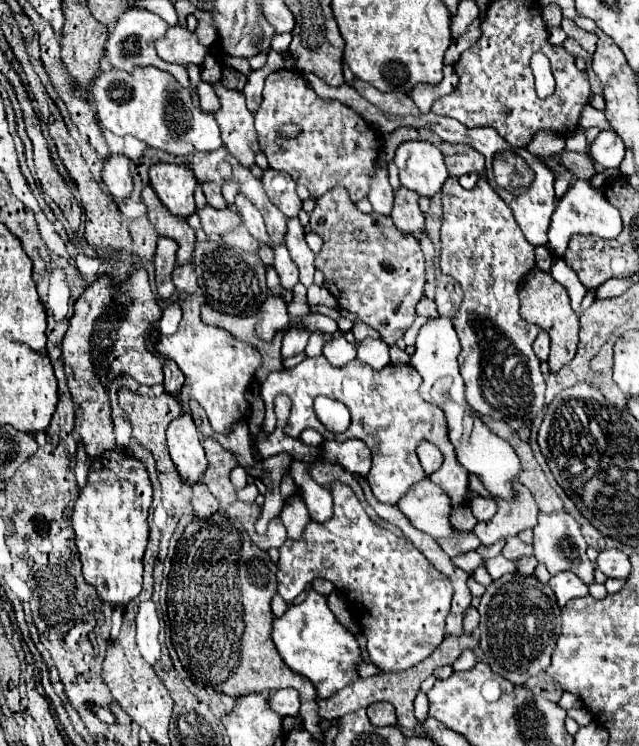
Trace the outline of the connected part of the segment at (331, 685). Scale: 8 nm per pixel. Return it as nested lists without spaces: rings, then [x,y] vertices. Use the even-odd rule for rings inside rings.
[[[308,591],[308,597],[300,605],[290,605],[282,617],[274,619],[272,639],[286,665],[306,675],[314,683],[320,699],[328,699],[332,693],[358,679],[356,665],[362,661],[360,649],[350,631],[344,629],[328,609],[326,597],[316,591]]]

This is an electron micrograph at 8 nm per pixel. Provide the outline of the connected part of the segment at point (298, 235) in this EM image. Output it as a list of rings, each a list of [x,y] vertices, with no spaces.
[[[298,217],[288,219],[288,235],[286,235],[286,247],[290,251],[292,261],[298,265],[300,269],[300,283],[304,287],[310,287],[314,281],[314,253],[308,249],[306,241],[304,241],[304,229],[298,221]]]

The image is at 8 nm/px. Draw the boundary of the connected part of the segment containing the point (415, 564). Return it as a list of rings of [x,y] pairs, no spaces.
[[[342,481],[332,483],[334,515],[326,523],[310,521],[300,539],[280,547],[278,595],[292,603],[314,579],[328,579],[354,607],[366,637],[370,663],[386,671],[402,671],[426,659],[446,637],[452,587],[446,575],[430,567],[426,557],[404,537],[378,527],[362,509],[356,493]]]

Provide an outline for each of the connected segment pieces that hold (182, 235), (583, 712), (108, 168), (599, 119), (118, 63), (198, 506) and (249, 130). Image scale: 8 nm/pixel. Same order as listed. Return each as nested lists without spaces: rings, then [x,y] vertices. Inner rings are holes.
[[[150,185],[142,189],[142,201],[148,207],[150,223],[156,227],[158,235],[178,241],[178,253],[176,253],[178,265],[192,261],[196,235],[194,229],[186,223],[186,219],[178,219],[176,215],[170,215],[166,207],[162,207],[162,201],[158,199],[158,195],[154,195],[154,189]]]
[[[584,707],[567,710],[567,716],[573,718],[580,726],[589,724],[594,719],[593,715]]]
[[[122,153],[110,155],[102,169],[102,181],[116,201],[128,197],[132,193],[130,159],[126,159]]]
[[[587,103],[581,113],[579,125],[584,129],[597,127],[600,130],[612,130],[608,121],[606,121],[604,111],[599,111],[593,108],[590,103]]]
[[[130,9],[126,13],[122,13],[118,17],[118,23],[114,23],[112,31],[110,31],[110,37],[106,41],[106,51],[108,51],[108,57],[110,57],[110,63],[114,67],[120,67],[124,71],[132,71],[136,65],[154,65],[159,69],[170,72],[175,76],[176,80],[184,89],[190,91],[190,83],[188,73],[180,65],[164,63],[158,55],[156,55],[156,49],[154,49],[154,41],[158,37],[162,37],[168,29],[168,23],[158,17],[156,13],[152,11],[146,11],[146,9]]]
[[[196,483],[192,487],[192,493],[194,493],[192,505],[194,505],[198,519],[208,519],[212,513],[218,511],[218,501],[214,499],[214,495],[208,491],[208,487],[204,483]]]
[[[216,81],[214,91],[220,99],[220,109],[214,113],[226,149],[244,165],[254,163],[254,155],[260,151],[258,133],[254,129],[254,115],[246,107],[242,91],[230,91],[220,81]]]

